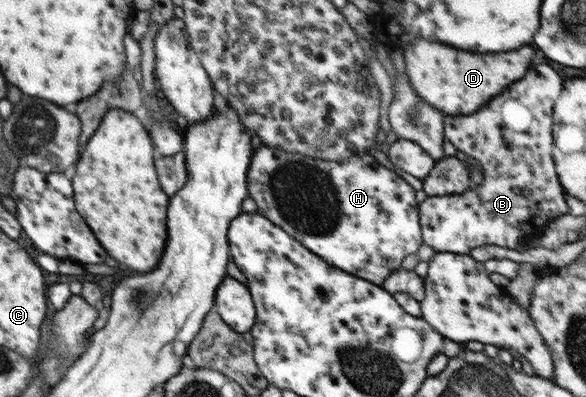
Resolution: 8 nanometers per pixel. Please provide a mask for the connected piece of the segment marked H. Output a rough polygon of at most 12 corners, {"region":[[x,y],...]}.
{"region":[[261,145],[257,212],[380,287],[423,243],[414,188],[370,152]]}

